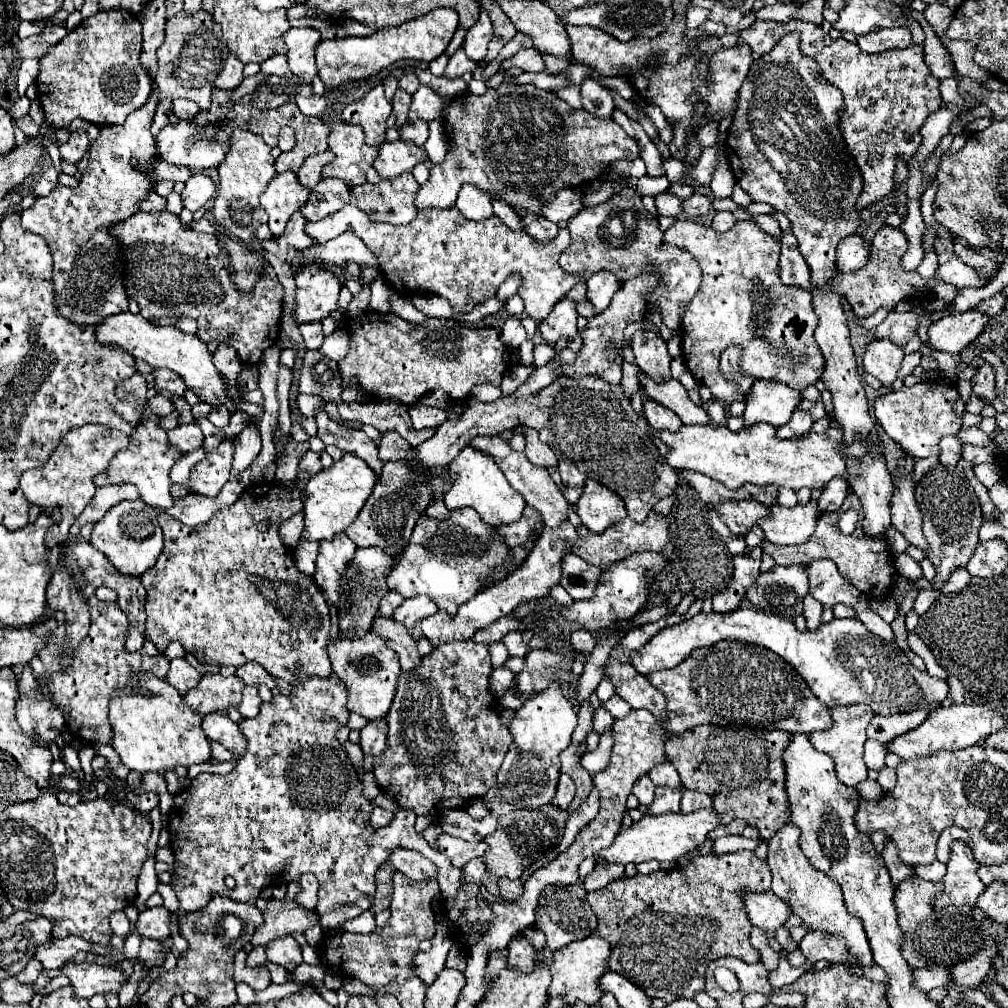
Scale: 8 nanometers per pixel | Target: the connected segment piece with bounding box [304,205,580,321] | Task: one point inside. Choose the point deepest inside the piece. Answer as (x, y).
(442, 252)

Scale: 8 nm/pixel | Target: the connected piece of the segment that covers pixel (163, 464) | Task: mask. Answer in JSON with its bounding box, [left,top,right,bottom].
[94,415,182,509]

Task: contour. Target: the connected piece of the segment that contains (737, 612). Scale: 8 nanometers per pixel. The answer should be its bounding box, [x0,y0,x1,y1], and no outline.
[630,607,948,715]

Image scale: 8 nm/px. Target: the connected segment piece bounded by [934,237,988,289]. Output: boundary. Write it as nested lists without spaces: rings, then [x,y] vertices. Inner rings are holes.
[[[938,237],[936,239],[936,255],[940,261],[940,267],[938,267],[934,279],[942,281],[942,283],[950,283],[956,289],[986,285],[988,283],[986,277],[980,277],[972,267],[962,263],[958,259],[958,255],[954,253],[952,245],[954,245],[952,237]]]

